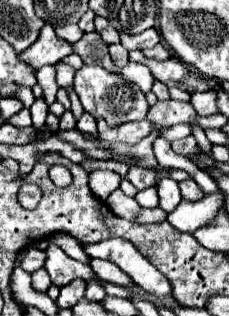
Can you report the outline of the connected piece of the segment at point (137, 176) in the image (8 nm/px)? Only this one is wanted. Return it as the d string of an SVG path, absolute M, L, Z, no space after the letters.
M130 167L126 179L138 189L144 191L146 187L156 185L156 169L142 169L142 167Z

